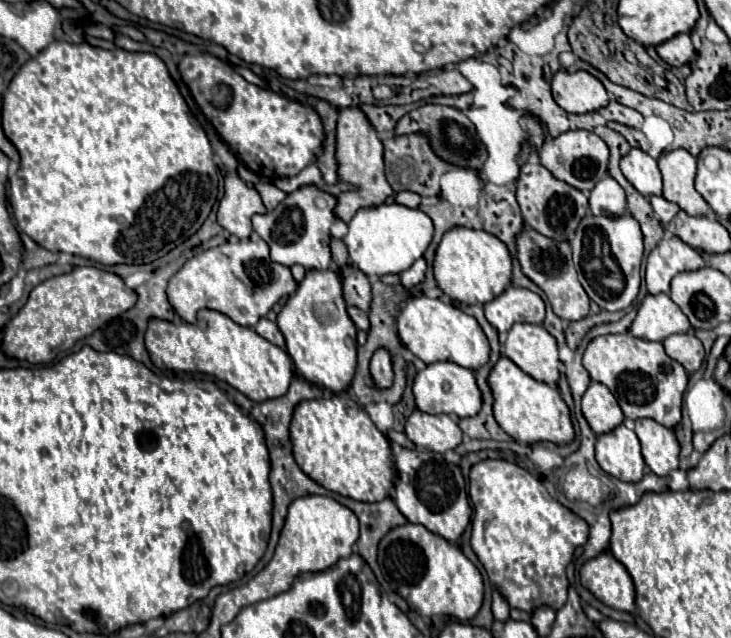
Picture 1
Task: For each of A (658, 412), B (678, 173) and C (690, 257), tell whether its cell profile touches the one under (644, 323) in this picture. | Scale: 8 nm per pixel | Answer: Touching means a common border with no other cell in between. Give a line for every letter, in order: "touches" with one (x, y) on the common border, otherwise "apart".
A: touches (644, 339)
B: apart
C: touches (658, 293)

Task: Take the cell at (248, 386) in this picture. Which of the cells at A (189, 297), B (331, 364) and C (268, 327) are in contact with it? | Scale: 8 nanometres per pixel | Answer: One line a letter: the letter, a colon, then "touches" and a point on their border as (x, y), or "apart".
A: touches (216, 311)
B: touches (291, 359)
C: touches (267, 339)

